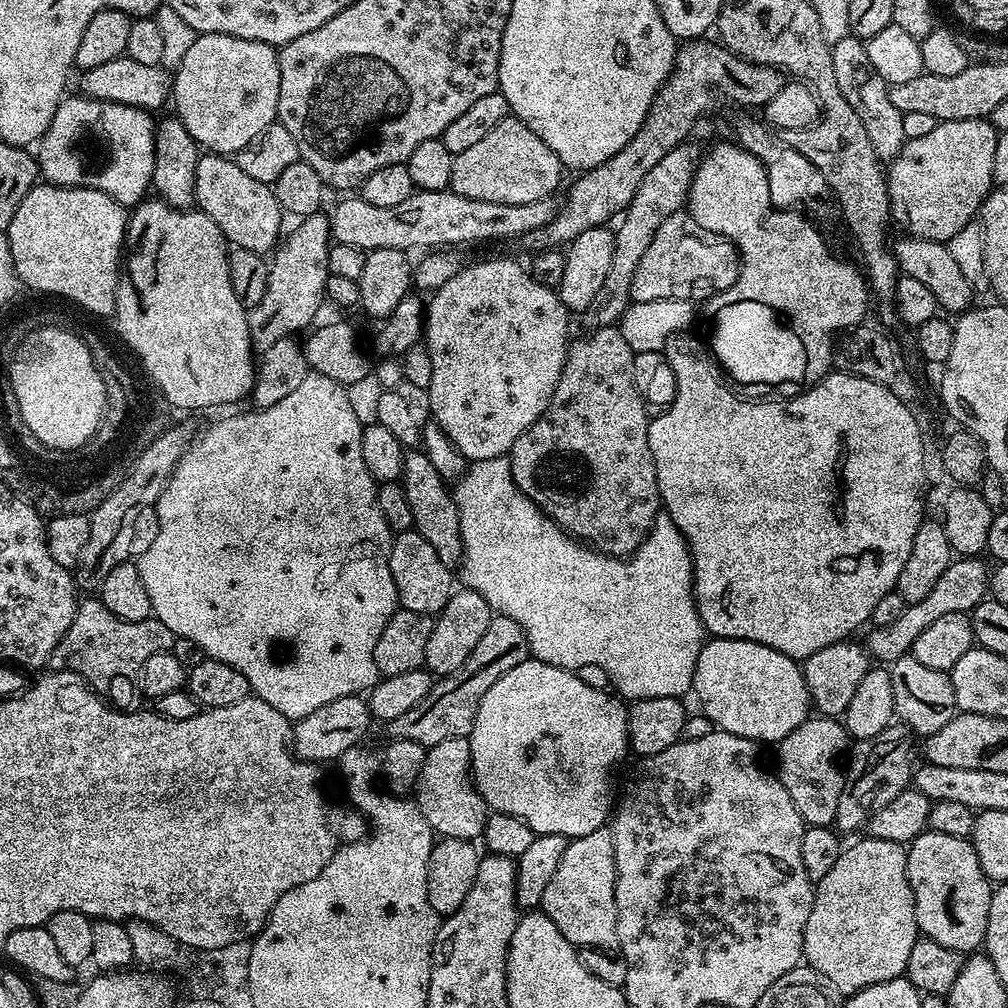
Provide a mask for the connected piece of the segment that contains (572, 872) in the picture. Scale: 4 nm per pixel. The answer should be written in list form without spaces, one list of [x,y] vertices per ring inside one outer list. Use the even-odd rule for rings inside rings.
[[[603,826],[593,833],[569,839],[554,878],[546,882],[542,910],[571,944],[605,950],[617,947],[616,859],[611,827]]]

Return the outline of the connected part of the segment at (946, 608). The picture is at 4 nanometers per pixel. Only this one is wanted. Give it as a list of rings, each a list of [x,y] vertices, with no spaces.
[[[980,558],[953,559],[942,578],[934,582],[934,590],[930,590],[930,594],[922,598],[922,602],[907,605],[903,614],[891,624],[869,627],[868,640],[866,639],[869,657],[876,662],[891,662],[907,656],[911,653],[918,634],[922,634],[922,630],[927,630],[937,618],[943,618],[945,614],[971,613],[972,609],[977,608],[980,601],[990,592],[990,568],[982,561]]]

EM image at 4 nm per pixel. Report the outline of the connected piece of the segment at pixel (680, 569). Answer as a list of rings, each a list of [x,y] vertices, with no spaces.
[[[508,456],[486,458],[469,463],[464,469],[464,475],[455,481],[454,499],[460,519],[460,533],[464,547],[464,558],[458,565],[459,579],[460,576],[464,579],[461,580],[463,587],[482,594],[482,598],[486,598],[486,602],[492,607],[493,613],[514,618],[514,622],[518,622],[518,626],[522,626],[528,639],[529,653],[535,659],[546,662],[550,666],[569,670],[582,666],[602,666],[602,670],[606,670],[611,687],[628,702],[646,698],[670,698],[671,696],[684,698],[687,697],[687,692],[689,695],[693,691],[694,666],[698,666],[698,654],[706,643],[706,633],[704,623],[701,622],[696,609],[696,595],[692,593],[692,553],[688,551],[688,544],[684,541],[684,536],[678,530],[678,526],[674,526],[674,522],[667,514],[657,515],[652,522],[652,527],[648,530],[647,538],[638,545],[631,556],[621,558],[598,552],[587,543],[577,540],[575,536],[570,536],[564,529],[559,528],[516,485],[512,477],[512,461]]]

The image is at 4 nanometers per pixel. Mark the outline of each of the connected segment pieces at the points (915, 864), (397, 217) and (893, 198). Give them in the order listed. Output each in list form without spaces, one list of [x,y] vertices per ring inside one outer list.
[[[925,830],[907,845],[908,881],[914,894],[916,927],[950,950],[972,954],[983,945],[993,885],[965,838]]]
[[[413,191],[406,202],[398,206],[370,206],[370,202],[353,198],[344,200],[333,212],[332,239],[337,244],[358,246],[365,250],[374,248],[424,248],[440,250],[445,246],[460,246],[470,240],[496,240],[499,237],[523,237],[525,232],[543,228],[556,215],[557,201],[552,196],[538,198],[538,202],[507,204],[506,202],[482,202],[460,196],[457,192]]]
[[[987,119],[978,120],[942,120],[936,123],[934,130],[922,138],[905,140],[902,150],[887,165],[886,183],[888,186],[888,204],[892,207],[891,219],[904,227],[909,236],[946,242],[962,230],[962,226],[977,219],[980,205],[993,191],[992,170],[994,150],[997,138],[996,127]]]

